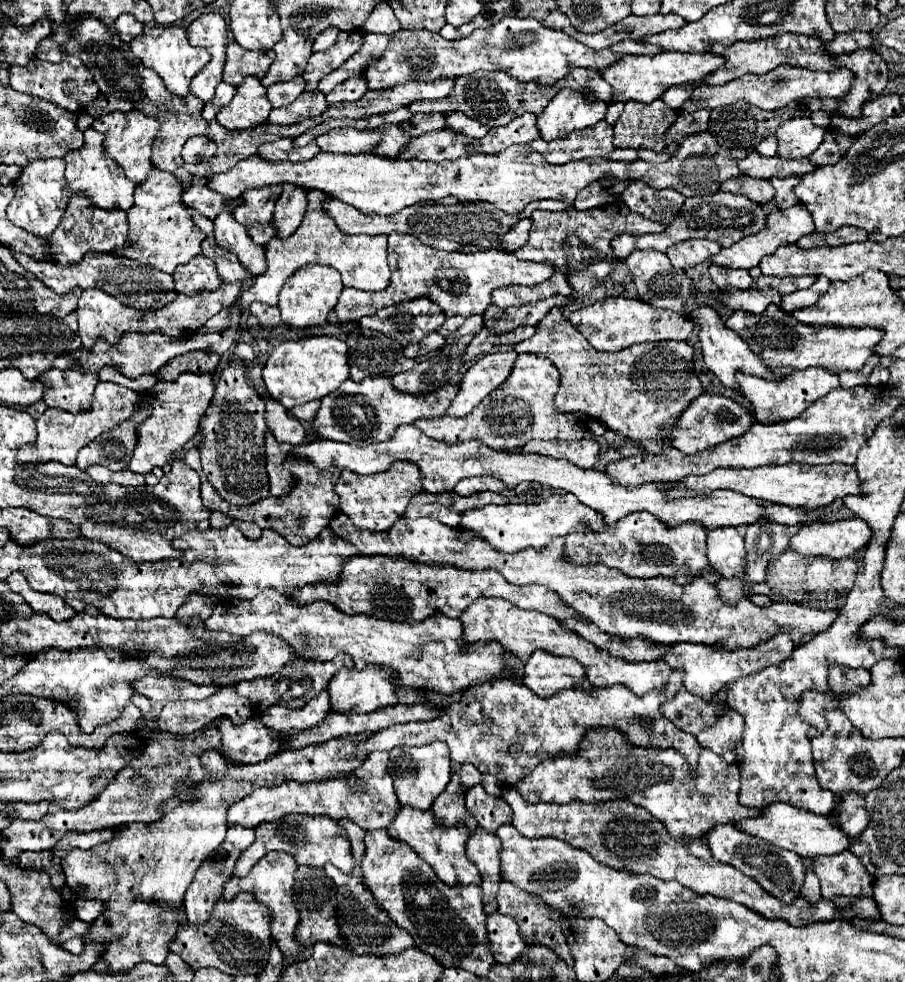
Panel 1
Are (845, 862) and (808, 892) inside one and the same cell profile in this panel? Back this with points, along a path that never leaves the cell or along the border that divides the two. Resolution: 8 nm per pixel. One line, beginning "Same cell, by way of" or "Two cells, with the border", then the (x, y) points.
Two cells, with the border (812, 867), (813, 872), (815, 872), (817, 878), (819, 879), (822, 897)

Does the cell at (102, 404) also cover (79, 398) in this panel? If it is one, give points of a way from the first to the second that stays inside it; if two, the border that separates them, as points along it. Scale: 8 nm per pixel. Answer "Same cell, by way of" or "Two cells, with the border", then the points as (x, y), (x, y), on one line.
Two cells, with the border (48, 407), (60, 408), (61, 410), (69, 412), (88, 411), (93, 401), (96, 385), (100, 381)

